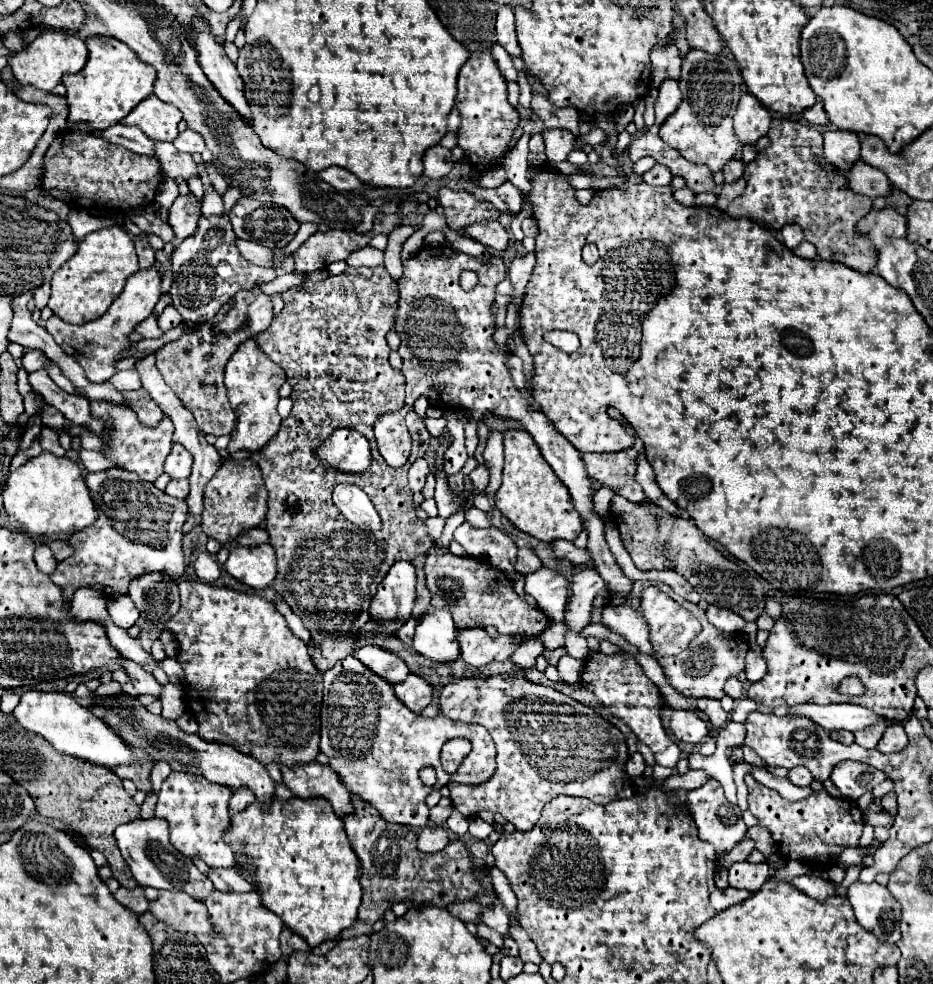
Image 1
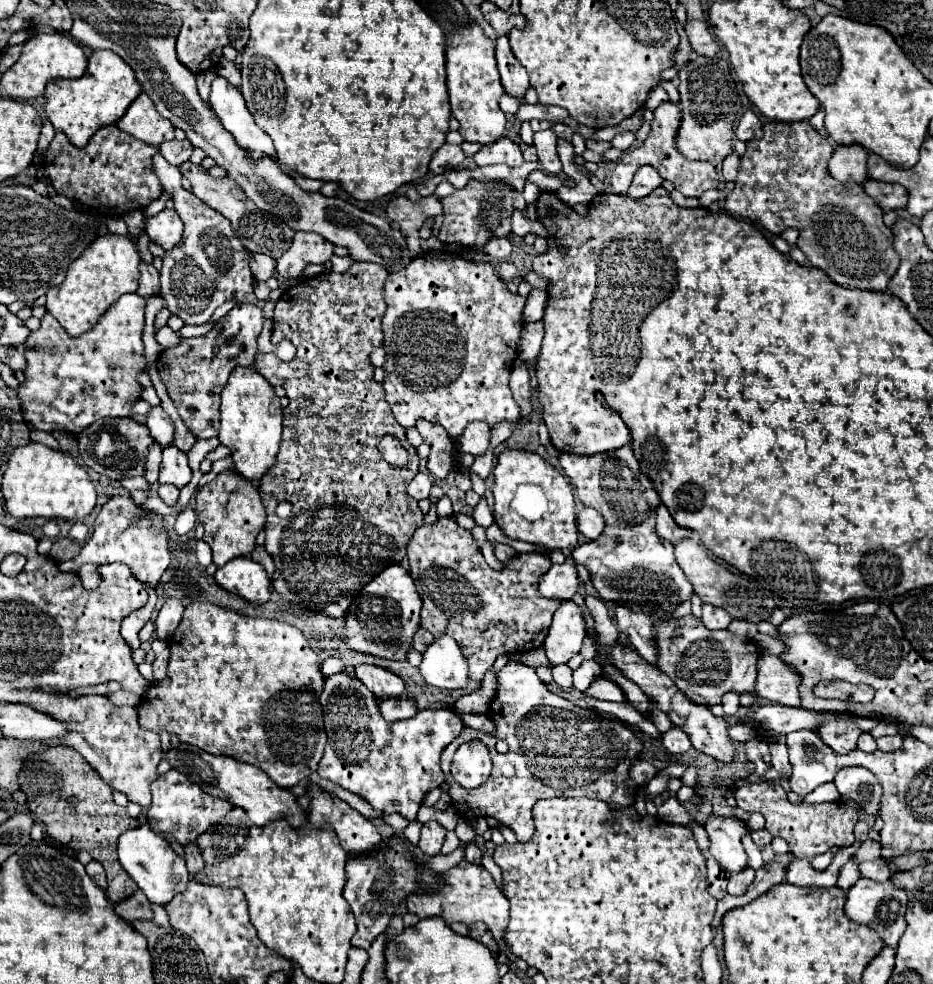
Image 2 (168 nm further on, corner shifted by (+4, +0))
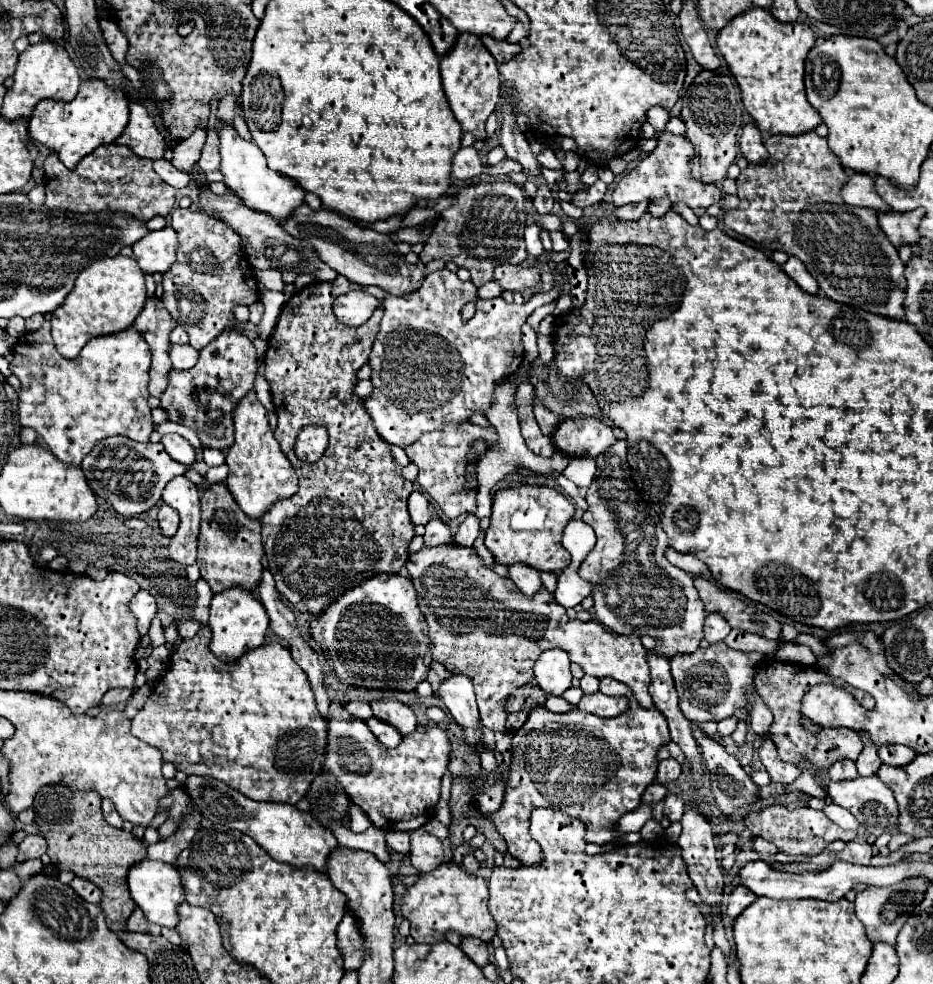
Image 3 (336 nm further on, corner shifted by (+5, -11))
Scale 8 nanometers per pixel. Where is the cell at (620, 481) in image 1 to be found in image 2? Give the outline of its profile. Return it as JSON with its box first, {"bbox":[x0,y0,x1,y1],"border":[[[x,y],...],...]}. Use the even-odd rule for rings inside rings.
{"bbox":[560,446,694,618],"border":[[[622,446],[610,452],[592,454],[592,456],[576,456],[576,454],[562,454],[560,464],[564,468],[564,474],[574,484],[576,496],[582,500],[584,506],[590,506],[598,510],[606,522],[604,532],[592,540],[590,544],[576,546],[572,550],[572,556],[576,556],[576,564],[582,564],[592,578],[592,586],[596,588],[600,600],[622,604],[632,612],[644,612],[652,618],[660,618],[666,614],[672,614],[678,604],[690,602],[694,588],[680,570],[676,558],[674,558],[674,546],[658,536],[656,532],[656,506],[660,504],[656,490],[652,488],[652,482],[640,474],[638,462],[632,454],[630,446]]]}

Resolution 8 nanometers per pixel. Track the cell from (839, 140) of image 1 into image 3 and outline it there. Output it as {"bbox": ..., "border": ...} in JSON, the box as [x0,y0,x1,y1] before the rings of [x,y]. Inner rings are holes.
{"bbox":[841,173,889,211],"border":[[[851,173],[845,187],[841,189],[841,197],[849,205],[861,205],[875,211],[889,211],[887,203],[877,195],[873,177],[867,173]]]}

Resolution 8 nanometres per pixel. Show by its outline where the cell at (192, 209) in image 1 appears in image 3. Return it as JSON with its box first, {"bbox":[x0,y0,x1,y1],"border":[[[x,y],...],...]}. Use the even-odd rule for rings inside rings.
{"bbox":[133,227,179,273],"border":[[[163,227],[159,231],[149,231],[143,239],[139,239],[139,243],[133,245],[133,253],[143,271],[165,273],[175,261],[177,245],[179,241],[175,229]]]}

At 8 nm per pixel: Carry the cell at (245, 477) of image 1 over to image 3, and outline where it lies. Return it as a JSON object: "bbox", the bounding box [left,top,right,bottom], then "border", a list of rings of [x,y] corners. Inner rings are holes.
{"bbox":[197,483,263,593],"border":[[[223,483],[211,485],[203,491],[201,495],[201,531],[199,531],[199,551],[197,551],[197,561],[201,567],[201,577],[207,579],[207,583],[211,585],[213,593],[219,593],[223,589],[229,587],[245,587],[245,589],[253,589],[259,583],[263,565],[261,565],[261,557],[263,557],[263,543],[261,543],[261,523],[257,519],[247,517],[239,505],[235,503],[233,495],[229,493],[229,489]]]}

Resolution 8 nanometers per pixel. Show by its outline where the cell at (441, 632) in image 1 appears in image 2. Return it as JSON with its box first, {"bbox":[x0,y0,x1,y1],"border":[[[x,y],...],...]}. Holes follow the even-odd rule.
{"bbox":[420,636,468,690],"border":[[[450,636],[434,638],[426,648],[420,664],[420,674],[430,686],[444,690],[462,690],[468,686],[468,662]]]}

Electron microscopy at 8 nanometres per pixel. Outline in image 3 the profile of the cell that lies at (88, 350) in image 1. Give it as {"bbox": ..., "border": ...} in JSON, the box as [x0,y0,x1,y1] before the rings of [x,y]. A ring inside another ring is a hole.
{"bbox":[11,321,153,465],"border":[[[45,321],[39,331],[21,335],[15,345],[11,371],[21,381],[19,421],[23,427],[35,429],[57,459],[71,465],[81,465],[81,459],[93,449],[93,445],[109,435],[125,435],[129,439],[145,443],[153,431],[151,409],[147,405],[149,367],[151,351],[147,343],[143,343],[143,335],[139,335],[133,325],[127,327],[127,331],[119,331],[119,335],[103,335],[99,339],[91,339],[91,343],[83,347],[79,359],[73,361],[63,359],[63,355],[57,353],[51,339],[51,323]]]}

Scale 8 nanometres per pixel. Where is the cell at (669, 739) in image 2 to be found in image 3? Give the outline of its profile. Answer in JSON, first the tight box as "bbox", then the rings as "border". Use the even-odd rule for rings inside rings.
{"bbox":[657,757,681,783],"border":[[[669,757],[669,759],[665,759],[665,761],[659,763],[659,769],[657,769],[657,781],[659,781],[659,783],[673,781],[673,779],[679,777],[679,773],[681,773],[681,763],[679,763],[677,759]]]}

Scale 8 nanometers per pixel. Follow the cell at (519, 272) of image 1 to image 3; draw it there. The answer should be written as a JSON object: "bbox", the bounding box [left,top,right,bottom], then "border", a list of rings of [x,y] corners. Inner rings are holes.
{"bbox":[477,281,503,299],"border":[[[489,281],[489,283],[485,283],[483,287],[479,287],[477,289],[477,295],[481,297],[481,299],[493,299],[493,297],[501,297],[501,293],[503,293],[503,289],[495,283],[495,281]]]}

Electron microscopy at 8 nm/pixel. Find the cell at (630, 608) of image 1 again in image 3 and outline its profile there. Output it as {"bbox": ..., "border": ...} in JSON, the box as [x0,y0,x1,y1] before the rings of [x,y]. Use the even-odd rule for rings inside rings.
{"bbox":[671,641,761,723],"border":[[[723,641],[709,645],[707,649],[699,647],[695,655],[675,655],[675,659],[671,659],[671,675],[679,693],[679,707],[683,715],[691,723],[705,723],[721,721],[725,717],[731,717],[737,707],[747,707],[747,697],[753,691],[755,671],[759,669],[761,659],[761,653],[749,655],[745,651],[727,647]]]}

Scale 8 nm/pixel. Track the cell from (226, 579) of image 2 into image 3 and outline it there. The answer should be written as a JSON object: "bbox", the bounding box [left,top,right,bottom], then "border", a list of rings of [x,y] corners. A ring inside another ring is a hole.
{"bbox":[209,587,269,661],"border":[[[231,587],[231,591],[221,591],[213,595],[211,617],[209,617],[209,629],[213,633],[211,651],[221,661],[233,661],[241,657],[245,651],[263,645],[267,627],[269,627],[269,615],[265,607],[259,603],[259,599],[255,599],[253,591],[243,591],[243,587]]]}

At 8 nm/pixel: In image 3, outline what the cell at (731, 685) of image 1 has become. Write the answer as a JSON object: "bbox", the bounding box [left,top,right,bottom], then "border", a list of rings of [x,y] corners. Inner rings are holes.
{"bbox":[719,715,739,737],"border":[[[731,715],[731,717],[723,719],[723,721],[719,721],[719,735],[721,735],[721,737],[731,735],[731,733],[737,729],[737,723],[739,723],[739,719],[737,719],[735,715]]]}

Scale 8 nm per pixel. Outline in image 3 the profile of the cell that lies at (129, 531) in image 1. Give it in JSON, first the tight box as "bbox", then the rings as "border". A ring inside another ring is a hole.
{"bbox":[131,589,157,637],"border":[[[141,589],[133,599],[131,599],[131,611],[135,613],[135,617],[141,621],[141,625],[137,625],[139,629],[139,635],[145,637],[147,631],[149,631],[149,625],[157,613],[157,605],[155,605],[155,597],[147,591],[147,589]]]}

